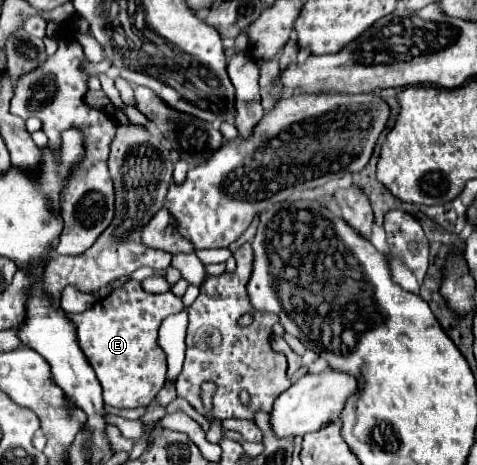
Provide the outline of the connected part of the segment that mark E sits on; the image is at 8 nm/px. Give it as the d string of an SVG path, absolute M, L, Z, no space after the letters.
M128 280L122 288L98 300L92 308L80 314L66 314L66 318L76 324L78 344L104 388L104 402L108 406L148 406L156 396L156 386L164 386L166 354L158 346L158 328L166 316L180 310L182 300L172 292L148 294L142 290L140 282Z

